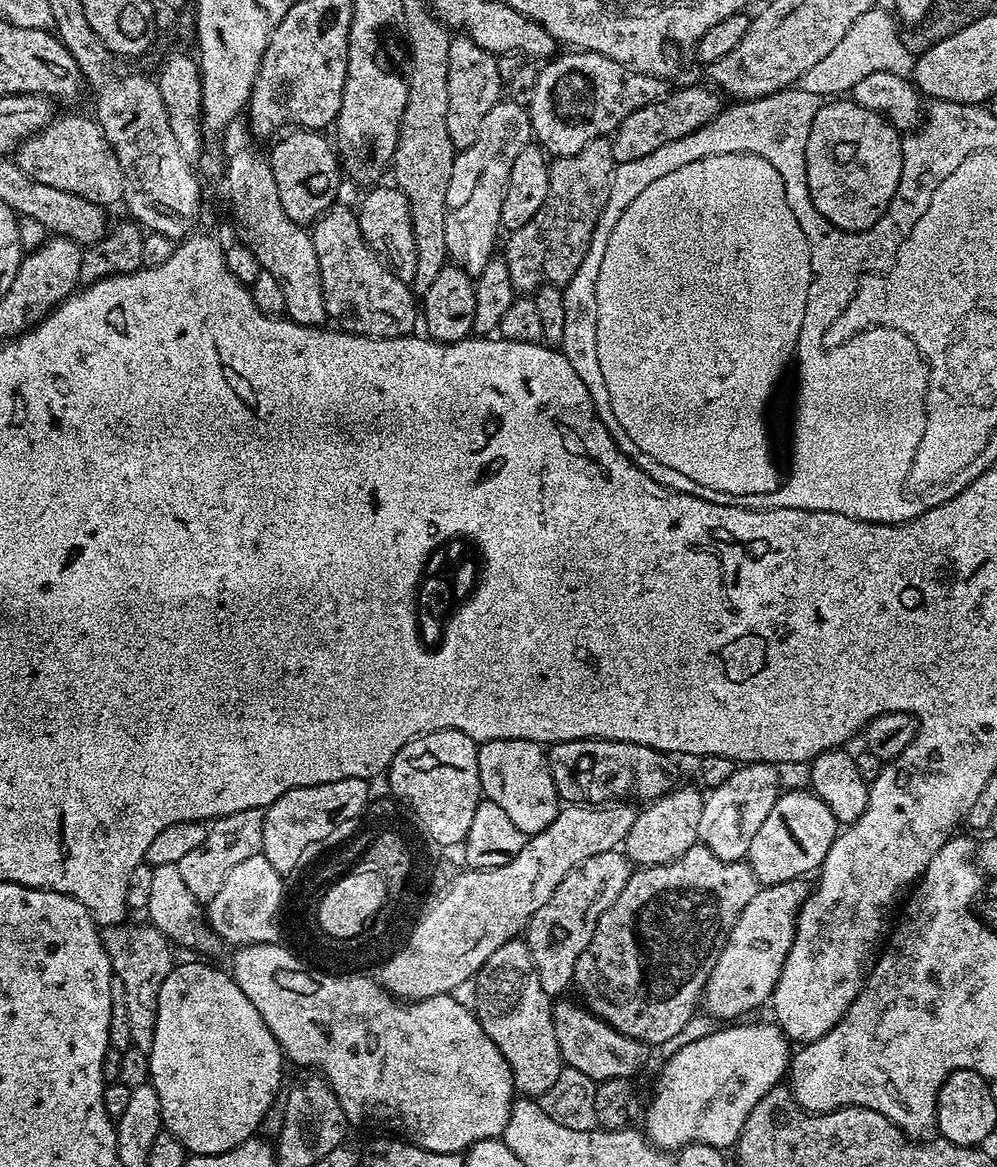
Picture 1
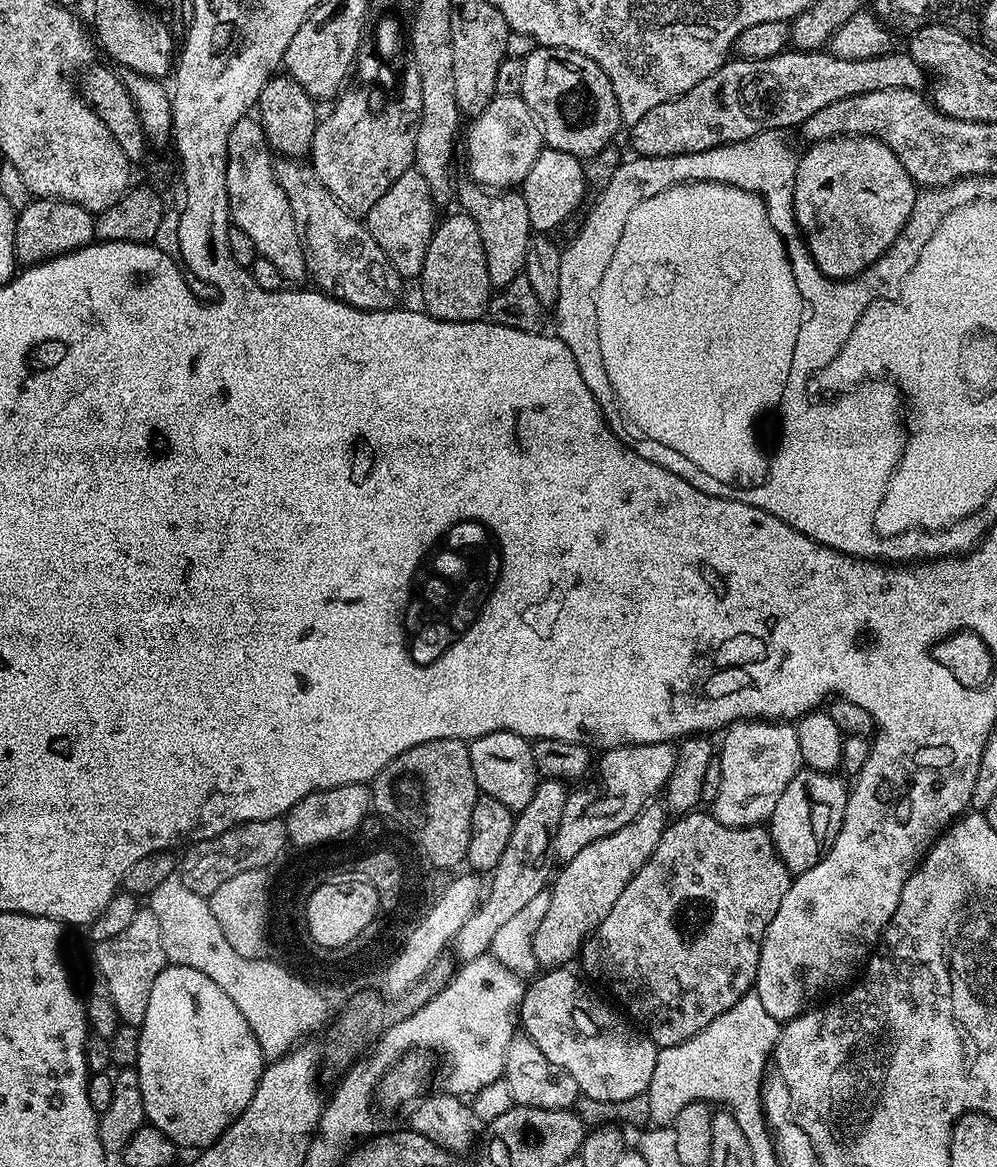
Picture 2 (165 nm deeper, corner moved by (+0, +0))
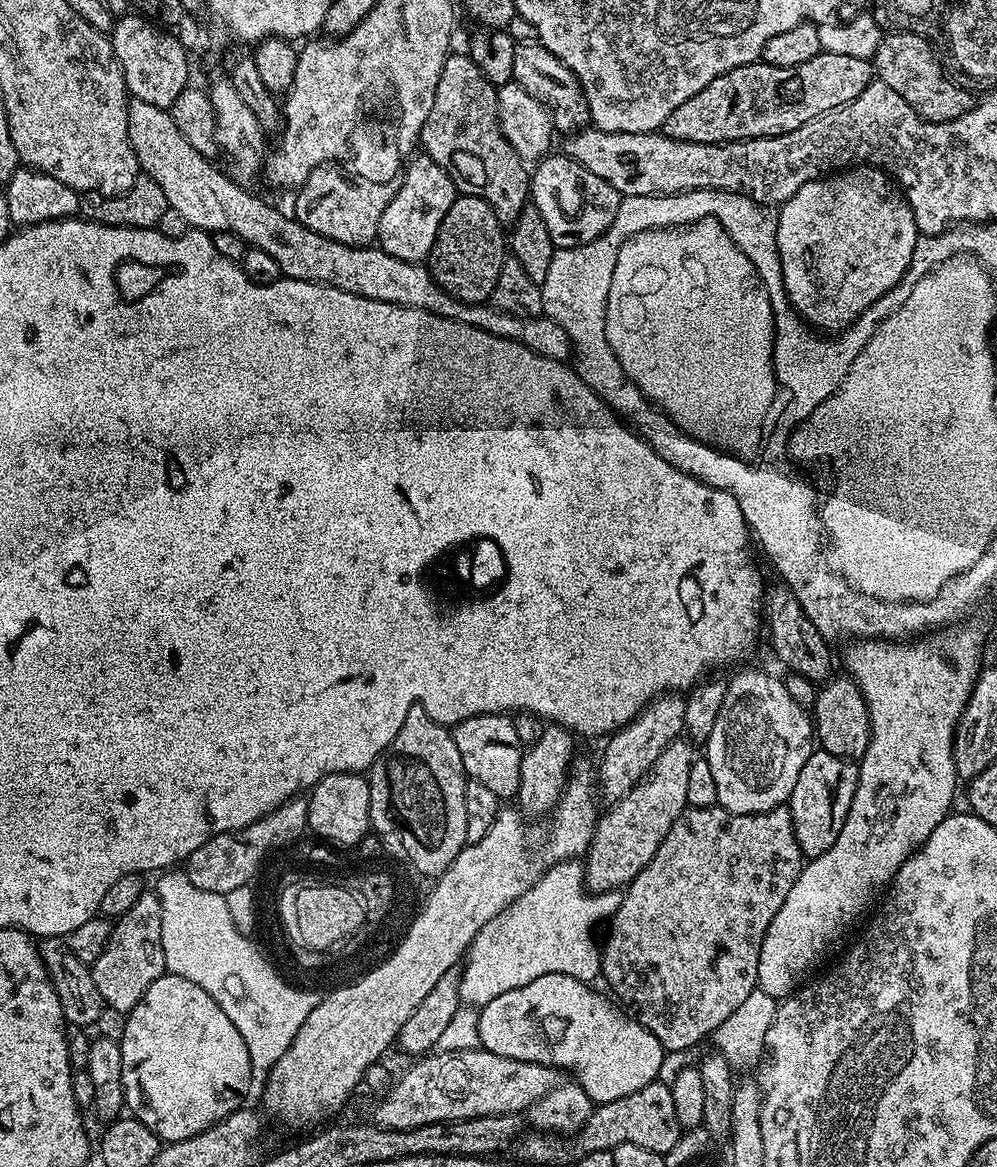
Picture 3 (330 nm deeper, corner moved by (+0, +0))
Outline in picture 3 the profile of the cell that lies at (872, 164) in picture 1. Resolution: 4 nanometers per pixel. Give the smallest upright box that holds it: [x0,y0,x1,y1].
[778,166,917,334]

